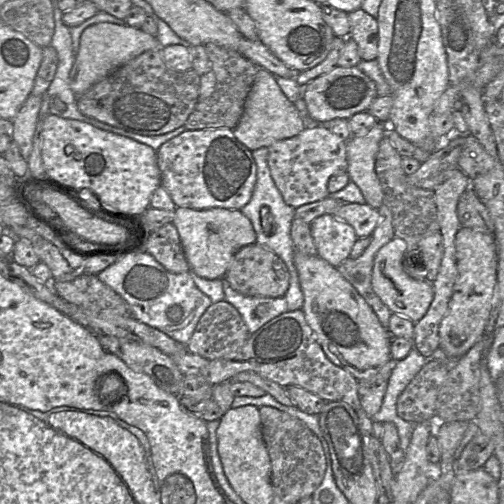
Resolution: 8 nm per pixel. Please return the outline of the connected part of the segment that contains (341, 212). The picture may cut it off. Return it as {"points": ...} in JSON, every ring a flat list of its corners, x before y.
{"points":[[342,203,334,215,350,224,359,238,371,237,379,222,378,209,367,203]]}

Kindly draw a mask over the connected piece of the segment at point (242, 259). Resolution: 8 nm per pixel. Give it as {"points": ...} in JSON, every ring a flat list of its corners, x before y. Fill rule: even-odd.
{"points":[[253,243,242,247,234,254,223,278,235,291,244,296,279,298,285,296,289,288,290,275,286,264,278,255]]}

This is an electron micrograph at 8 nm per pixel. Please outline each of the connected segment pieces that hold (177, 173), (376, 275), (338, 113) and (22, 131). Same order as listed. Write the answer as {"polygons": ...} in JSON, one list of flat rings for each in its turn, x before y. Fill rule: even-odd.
{"polygons":[[[230,128,186,130,156,151,161,185,176,207,196,210,226,208,240,210,251,199,257,168,250,151]],[[394,237,377,252,372,272,372,287,392,313,404,316,415,323,427,313,433,301,434,291,432,282,414,279,406,272,404,268,407,260,404,259,406,251,405,240]],[[335,66,303,87,303,97,312,119,324,124,335,118,349,119,358,112,368,111,378,96,376,84,357,66]],[[30,94,12,120,11,139,17,143,25,160,28,159,31,152,41,103,42,96]]]}

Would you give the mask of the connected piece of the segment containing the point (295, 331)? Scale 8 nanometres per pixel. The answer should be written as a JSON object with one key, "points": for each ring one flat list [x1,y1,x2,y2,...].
{"points":[[302,309,287,311,272,319,251,334,234,356,210,360,200,375,214,386,232,382,232,377,245,371,254,372,283,387,290,385,301,387,327,402,345,402,356,411,361,408,359,380,329,360]]}

